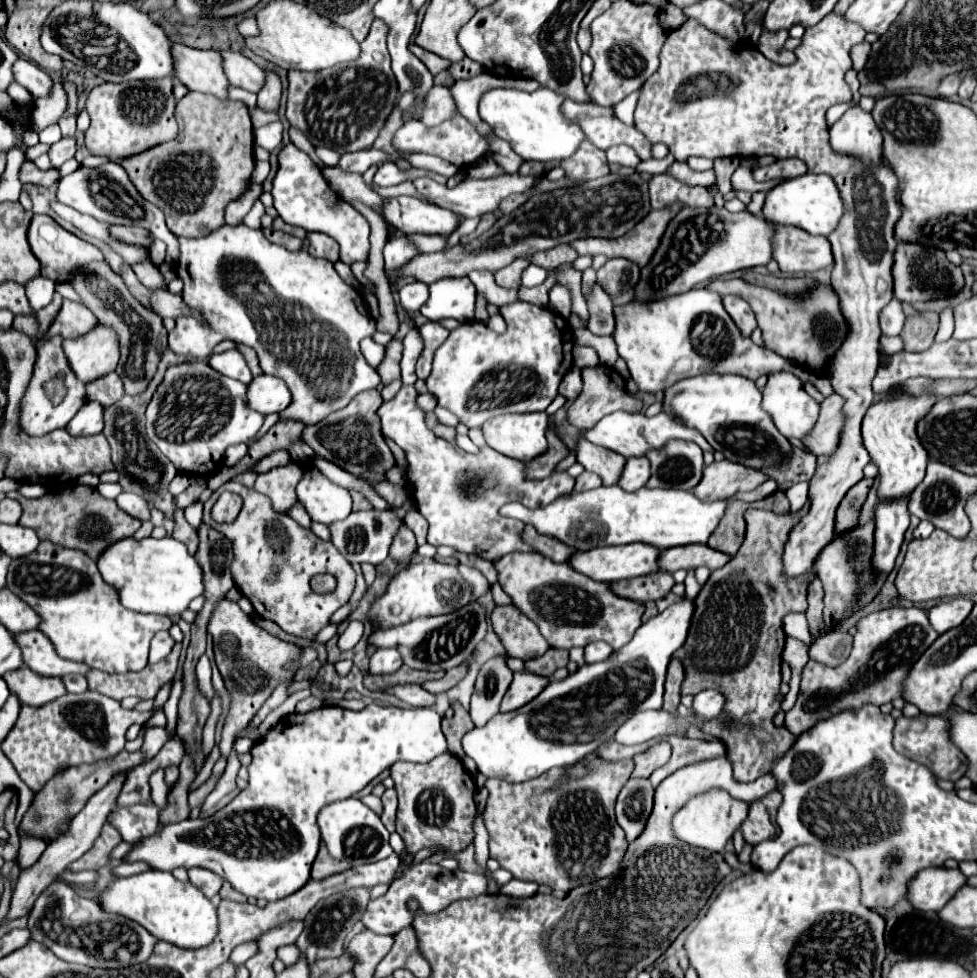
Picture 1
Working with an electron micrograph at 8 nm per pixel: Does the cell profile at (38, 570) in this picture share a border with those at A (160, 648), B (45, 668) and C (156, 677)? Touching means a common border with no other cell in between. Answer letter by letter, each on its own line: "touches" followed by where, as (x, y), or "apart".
A: touches (151, 640)
B: touches (57, 652)
C: touches (115, 672)

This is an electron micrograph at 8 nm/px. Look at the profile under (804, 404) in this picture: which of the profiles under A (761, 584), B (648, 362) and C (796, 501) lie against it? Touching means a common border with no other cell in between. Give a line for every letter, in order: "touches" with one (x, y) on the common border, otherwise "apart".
A: apart
B: touches (789, 371)
C: apart

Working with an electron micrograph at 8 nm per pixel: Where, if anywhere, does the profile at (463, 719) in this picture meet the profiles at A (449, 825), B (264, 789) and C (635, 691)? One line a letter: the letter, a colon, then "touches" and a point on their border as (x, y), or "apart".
A: touches (453, 754)
B: touches (445, 741)
C: touches (461, 740)

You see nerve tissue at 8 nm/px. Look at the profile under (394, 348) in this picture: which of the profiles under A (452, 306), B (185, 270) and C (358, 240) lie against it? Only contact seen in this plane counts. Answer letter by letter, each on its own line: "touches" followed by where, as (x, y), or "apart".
A: apart
B: touches (379, 376)
C: apart

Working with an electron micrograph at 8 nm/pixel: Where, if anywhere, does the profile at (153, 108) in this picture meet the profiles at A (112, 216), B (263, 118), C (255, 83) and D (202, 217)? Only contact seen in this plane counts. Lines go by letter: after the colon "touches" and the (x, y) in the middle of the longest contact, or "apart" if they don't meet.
A: touches (113, 161)
B: apart
C: apart
D: touches (150, 149)

